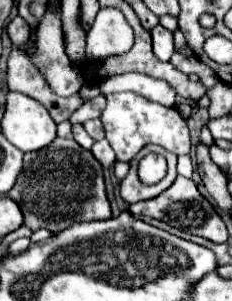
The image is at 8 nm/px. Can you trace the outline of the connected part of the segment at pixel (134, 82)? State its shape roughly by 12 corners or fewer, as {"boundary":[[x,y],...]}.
{"boundary":[[123,73],[101,81],[101,93],[135,91],[175,105],[175,91],[159,79]]}

